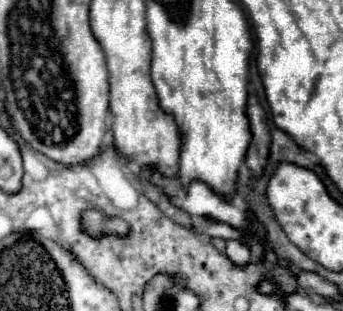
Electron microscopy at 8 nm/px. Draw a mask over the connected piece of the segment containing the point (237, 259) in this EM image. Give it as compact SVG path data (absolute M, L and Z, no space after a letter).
M226 241L226 257L238 267L246 267L250 263L248 247L238 241Z

